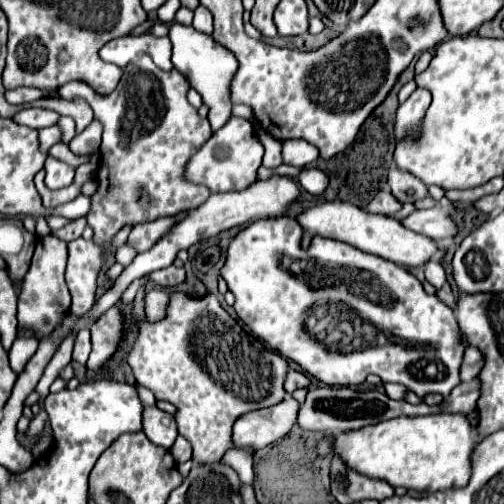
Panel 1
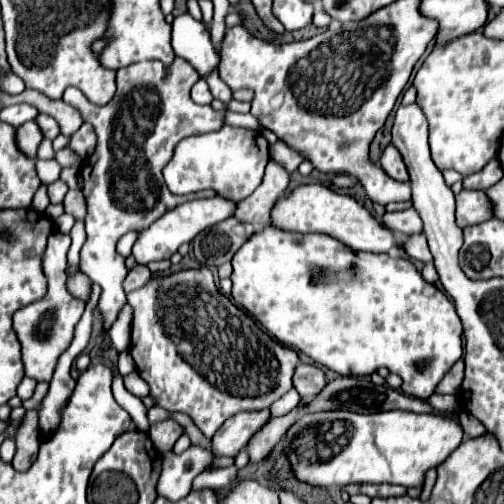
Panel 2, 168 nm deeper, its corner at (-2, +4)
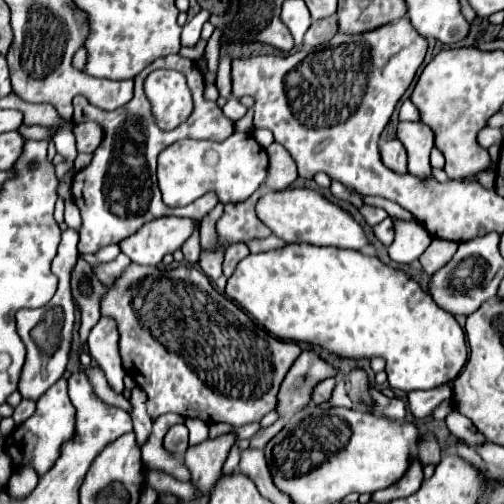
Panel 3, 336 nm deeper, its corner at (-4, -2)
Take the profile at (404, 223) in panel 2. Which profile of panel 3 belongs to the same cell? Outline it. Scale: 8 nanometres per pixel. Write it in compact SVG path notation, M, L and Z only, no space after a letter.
M386 217L382 223L374 227L374 235L388 247L394 241L394 221L392 217Z

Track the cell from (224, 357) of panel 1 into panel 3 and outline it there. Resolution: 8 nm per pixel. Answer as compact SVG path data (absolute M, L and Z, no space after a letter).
M132 263L116 285L108 287L100 313L114 317L118 323L122 365L138 387L146 391L150 419L172 411L202 419L204 423L228 423L232 427L260 421L276 407L284 375L302 351L298 343L286 343L268 335L250 315L220 295L200 269L184 265L166 271Z

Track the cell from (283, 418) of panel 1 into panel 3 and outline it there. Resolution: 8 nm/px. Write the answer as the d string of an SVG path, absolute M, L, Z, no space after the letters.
M232 433L218 435L216 439L208 439L196 447L188 447L184 461L192 471L192 485L196 485L204 495L208 495L210 487L222 475L220 469L230 453L230 449L238 443L238 437Z

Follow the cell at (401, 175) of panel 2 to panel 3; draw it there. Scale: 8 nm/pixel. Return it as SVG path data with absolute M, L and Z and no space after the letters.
M392 139L392 141L388 141L382 149L380 149L380 153L382 153L382 163L388 167L388 169L392 169L394 173L406 173L406 151L404 151L404 147L398 143L398 139Z

